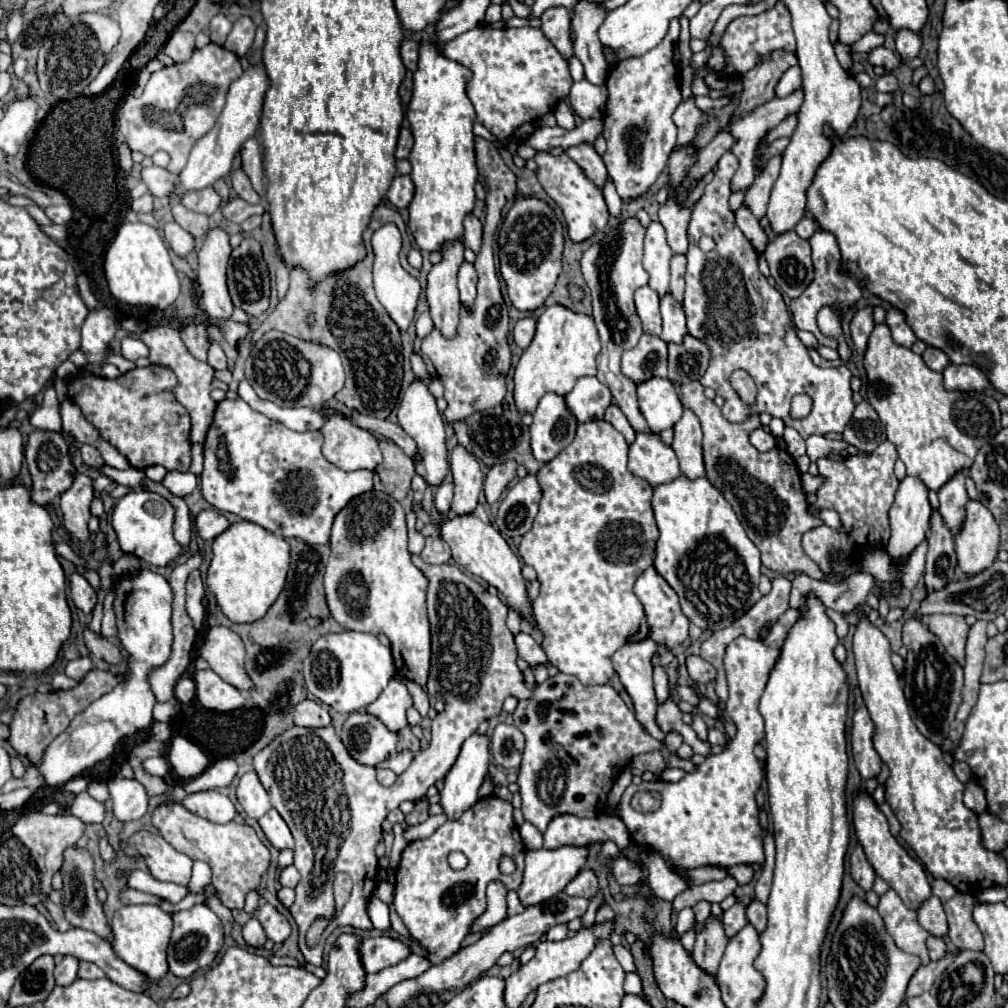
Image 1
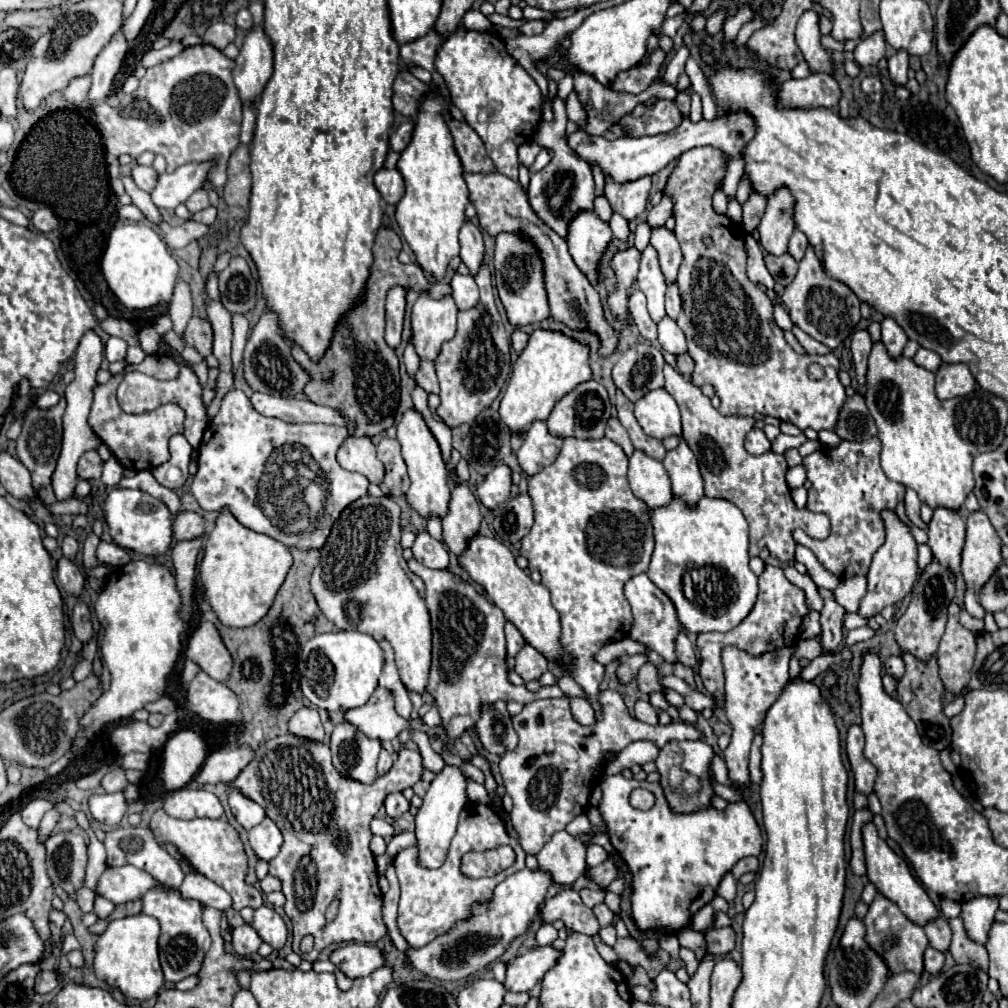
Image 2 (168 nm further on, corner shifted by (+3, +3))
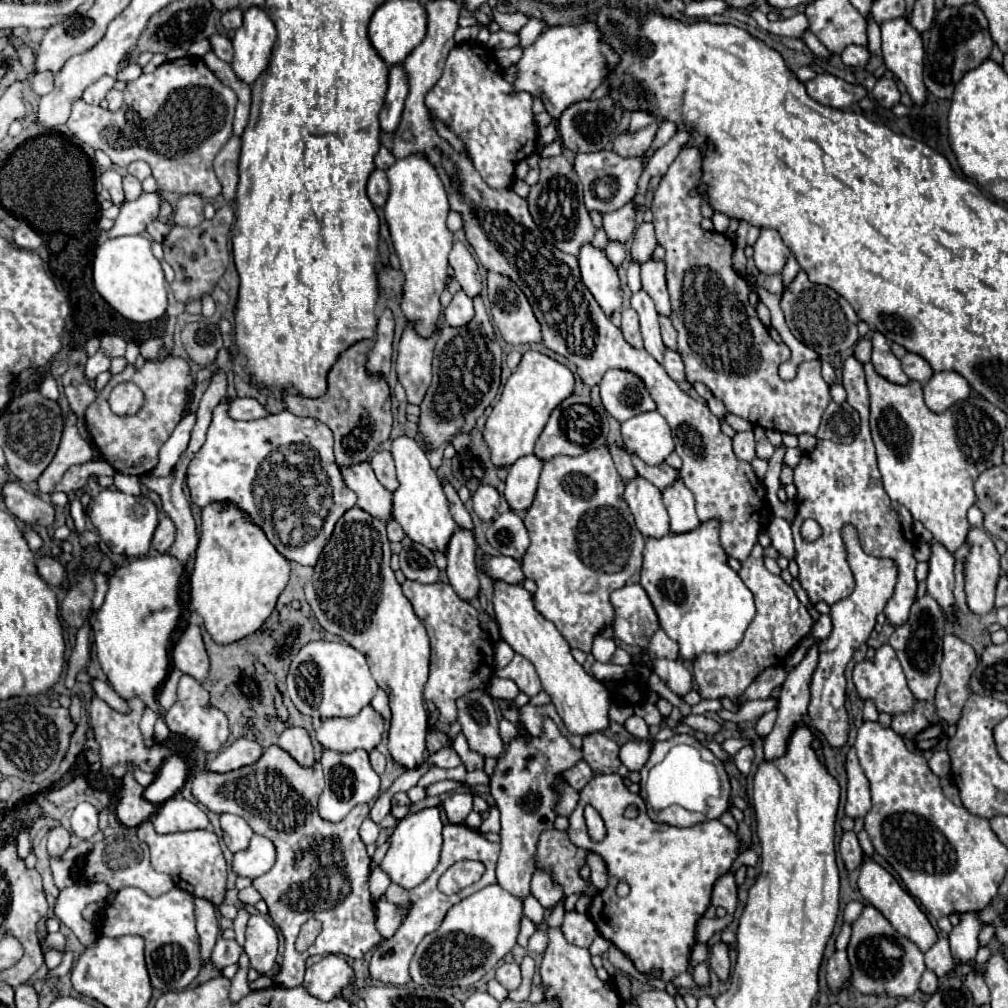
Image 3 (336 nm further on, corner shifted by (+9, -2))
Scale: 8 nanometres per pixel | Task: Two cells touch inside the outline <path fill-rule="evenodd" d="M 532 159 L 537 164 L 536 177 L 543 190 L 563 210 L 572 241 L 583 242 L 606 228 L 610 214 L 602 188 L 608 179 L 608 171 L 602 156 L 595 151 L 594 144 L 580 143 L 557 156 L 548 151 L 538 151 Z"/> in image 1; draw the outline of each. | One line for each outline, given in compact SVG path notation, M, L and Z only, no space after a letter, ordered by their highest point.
M580 143L564 151L581 169L588 179L591 179L596 186L602 187L608 179L607 166L604 166L602 156L595 151L594 144Z
M538 151L532 159L537 164L536 177L543 190L563 210L568 235L572 241L583 242L584 239L606 228L610 214L602 187L596 186L588 179L573 159L566 153L555 156L548 151Z

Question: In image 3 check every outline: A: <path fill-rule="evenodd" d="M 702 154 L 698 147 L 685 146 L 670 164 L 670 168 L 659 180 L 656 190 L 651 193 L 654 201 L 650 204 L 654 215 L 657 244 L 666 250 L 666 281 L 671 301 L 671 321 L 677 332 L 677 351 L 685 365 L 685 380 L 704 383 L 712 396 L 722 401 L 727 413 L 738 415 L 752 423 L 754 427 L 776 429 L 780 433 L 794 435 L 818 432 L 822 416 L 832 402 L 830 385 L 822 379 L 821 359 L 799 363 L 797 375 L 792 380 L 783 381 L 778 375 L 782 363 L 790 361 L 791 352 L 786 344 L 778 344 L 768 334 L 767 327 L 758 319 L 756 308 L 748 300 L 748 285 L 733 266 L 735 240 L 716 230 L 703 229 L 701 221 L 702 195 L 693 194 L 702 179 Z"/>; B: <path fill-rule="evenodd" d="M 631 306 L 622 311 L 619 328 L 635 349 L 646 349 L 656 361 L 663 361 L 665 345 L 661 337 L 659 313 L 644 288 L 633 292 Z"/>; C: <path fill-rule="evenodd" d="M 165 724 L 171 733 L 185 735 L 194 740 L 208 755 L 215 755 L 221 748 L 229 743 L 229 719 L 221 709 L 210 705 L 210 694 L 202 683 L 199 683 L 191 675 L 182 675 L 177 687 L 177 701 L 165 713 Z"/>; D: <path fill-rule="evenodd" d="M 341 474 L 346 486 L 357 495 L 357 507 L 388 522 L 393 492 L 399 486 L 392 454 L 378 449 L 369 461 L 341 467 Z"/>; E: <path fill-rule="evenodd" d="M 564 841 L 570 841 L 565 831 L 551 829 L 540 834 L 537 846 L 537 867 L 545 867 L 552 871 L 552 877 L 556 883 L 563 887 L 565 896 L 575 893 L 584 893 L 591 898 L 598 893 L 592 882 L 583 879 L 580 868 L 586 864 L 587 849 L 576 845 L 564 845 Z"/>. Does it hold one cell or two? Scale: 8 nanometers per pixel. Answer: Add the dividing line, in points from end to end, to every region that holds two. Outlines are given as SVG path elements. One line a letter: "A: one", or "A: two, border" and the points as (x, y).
A: one
B: two, border (630, 306), (638, 316), (643, 347)
C: one
D: two, border (369, 461), (377, 480), (387, 490), (392, 492)
E: one

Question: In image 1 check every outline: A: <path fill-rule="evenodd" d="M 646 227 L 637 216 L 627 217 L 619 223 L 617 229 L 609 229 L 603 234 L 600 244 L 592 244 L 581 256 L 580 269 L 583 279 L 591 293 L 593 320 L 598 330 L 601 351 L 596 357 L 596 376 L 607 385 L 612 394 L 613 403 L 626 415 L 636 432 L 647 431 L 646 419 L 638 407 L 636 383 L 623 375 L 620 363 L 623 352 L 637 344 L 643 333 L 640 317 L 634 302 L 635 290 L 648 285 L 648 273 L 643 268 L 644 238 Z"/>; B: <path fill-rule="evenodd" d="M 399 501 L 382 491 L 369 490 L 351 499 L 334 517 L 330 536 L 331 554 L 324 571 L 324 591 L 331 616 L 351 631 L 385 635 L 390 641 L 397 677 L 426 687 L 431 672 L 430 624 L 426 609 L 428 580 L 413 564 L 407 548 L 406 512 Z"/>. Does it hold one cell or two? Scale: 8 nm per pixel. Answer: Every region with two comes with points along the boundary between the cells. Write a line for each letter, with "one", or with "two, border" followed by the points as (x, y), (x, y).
A: one
B: one

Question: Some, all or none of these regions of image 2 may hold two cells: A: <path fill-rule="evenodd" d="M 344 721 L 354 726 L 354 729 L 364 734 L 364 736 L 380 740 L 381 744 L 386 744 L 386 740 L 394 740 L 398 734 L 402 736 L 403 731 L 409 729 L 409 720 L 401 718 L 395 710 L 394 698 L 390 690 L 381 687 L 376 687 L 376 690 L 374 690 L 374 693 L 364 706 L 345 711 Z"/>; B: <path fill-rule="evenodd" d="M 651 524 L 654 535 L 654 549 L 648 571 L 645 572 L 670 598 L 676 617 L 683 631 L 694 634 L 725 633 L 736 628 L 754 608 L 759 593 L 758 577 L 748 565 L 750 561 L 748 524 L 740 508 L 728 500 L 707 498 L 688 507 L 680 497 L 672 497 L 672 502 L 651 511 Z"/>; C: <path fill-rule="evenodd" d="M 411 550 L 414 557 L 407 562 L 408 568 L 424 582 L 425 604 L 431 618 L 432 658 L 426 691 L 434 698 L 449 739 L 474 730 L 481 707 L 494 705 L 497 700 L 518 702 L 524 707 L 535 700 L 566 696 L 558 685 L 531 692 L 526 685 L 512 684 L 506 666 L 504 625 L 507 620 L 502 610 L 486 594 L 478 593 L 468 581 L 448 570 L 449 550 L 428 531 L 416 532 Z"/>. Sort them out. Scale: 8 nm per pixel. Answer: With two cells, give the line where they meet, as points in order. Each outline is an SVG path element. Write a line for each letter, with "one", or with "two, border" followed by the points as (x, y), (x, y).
A: one
B: one
C: two, border (413, 558), (427, 567), (447, 569)

